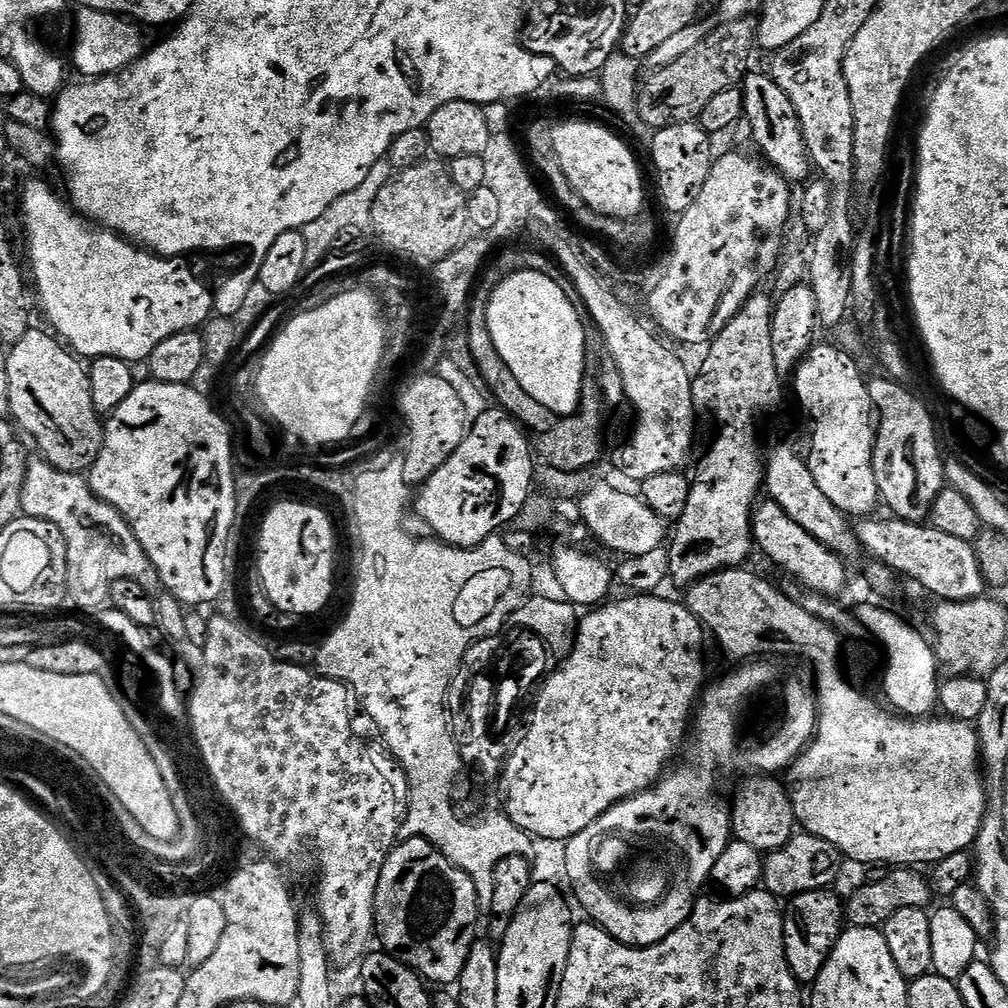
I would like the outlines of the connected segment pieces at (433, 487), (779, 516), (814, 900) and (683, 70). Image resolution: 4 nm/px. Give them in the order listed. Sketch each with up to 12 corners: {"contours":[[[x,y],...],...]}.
{"contours":[[[492,406],[422,485],[435,539],[476,548],[533,495],[525,429]],[[770,498],[752,539],[809,593],[839,597],[845,561]],[[832,890],[787,901],[786,962],[801,985],[816,983],[846,927]],[[756,16],[721,23],[639,85],[652,130],[699,121],[737,87],[758,44]]]}

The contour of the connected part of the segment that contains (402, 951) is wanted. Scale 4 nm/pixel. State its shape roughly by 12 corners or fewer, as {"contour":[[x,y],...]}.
{"contour":[[429,840],[382,866],[383,951],[429,985],[478,939],[474,882]]}

